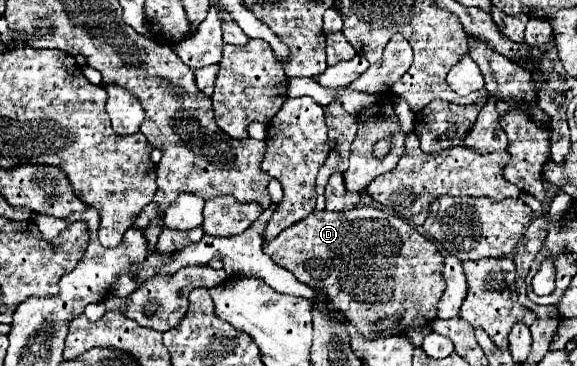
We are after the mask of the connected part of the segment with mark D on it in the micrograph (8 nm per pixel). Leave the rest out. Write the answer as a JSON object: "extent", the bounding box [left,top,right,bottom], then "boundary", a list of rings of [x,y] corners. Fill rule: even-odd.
{"extent":[262,206,444,338],"boundary":[[[358,206],[348,212],[312,212],[308,218],[296,222],[288,230],[280,232],[262,250],[280,266],[290,270],[300,282],[310,288],[326,288],[326,294],[336,310],[366,338],[378,338],[376,326],[384,318],[400,318],[400,326],[428,326],[438,314],[438,300],[444,292],[442,280],[442,254],[434,246],[434,240],[422,236],[412,224],[390,216],[384,210],[372,206]]]}

